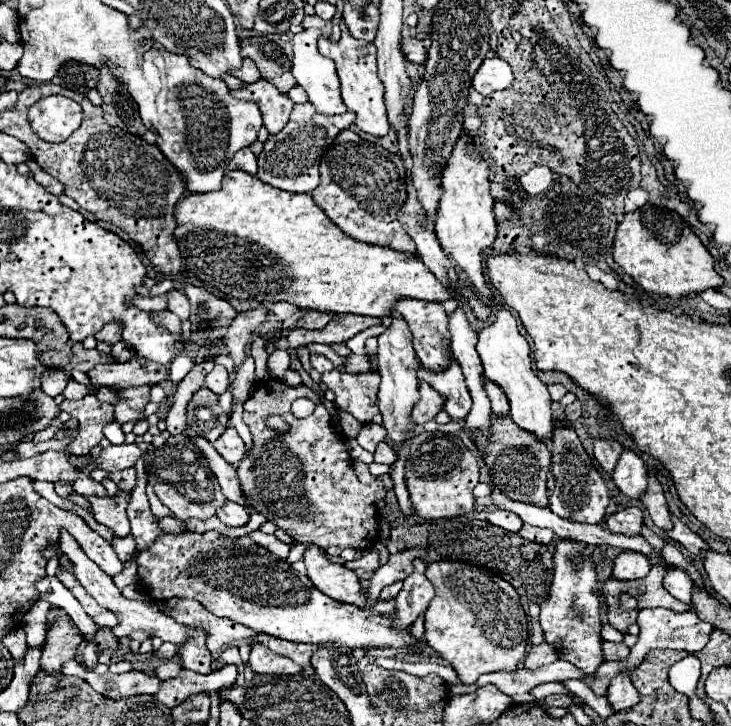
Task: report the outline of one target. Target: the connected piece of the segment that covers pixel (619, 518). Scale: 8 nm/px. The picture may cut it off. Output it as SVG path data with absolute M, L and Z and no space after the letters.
M632 506L632 508L626 508L626 510L620 510L612 516L606 518L606 526L610 532L616 532L616 534L628 534L628 536L636 536L640 534L640 528L642 528L642 510Z

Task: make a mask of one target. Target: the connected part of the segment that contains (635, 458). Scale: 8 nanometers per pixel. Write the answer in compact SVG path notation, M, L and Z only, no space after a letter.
M624 450L618 460L618 466L612 474L612 480L624 496L640 500L642 494L646 492L646 486L648 486L646 466L644 466L642 458L630 450Z

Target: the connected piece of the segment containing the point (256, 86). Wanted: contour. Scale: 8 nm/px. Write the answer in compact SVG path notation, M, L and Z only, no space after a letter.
M256 80L252 84L246 84L240 90L232 90L232 94L236 98L258 104L262 118L264 118L264 126L268 128L270 134L276 134L286 126L288 116L294 108L294 102L286 94L278 92L276 86L272 86L270 82L264 82L264 80Z

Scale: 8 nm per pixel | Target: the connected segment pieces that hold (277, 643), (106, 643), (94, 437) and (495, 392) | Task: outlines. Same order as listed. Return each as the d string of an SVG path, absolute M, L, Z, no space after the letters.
M258 634L256 640L262 642L264 646L268 646L270 650L274 650L276 654L286 656L286 658L294 660L296 664L304 666L304 674L308 674L308 676L314 674L314 670L310 668L310 656L312 656L312 652L314 652L318 646L314 646L314 644L296 644L296 642L272 638L272 636L268 636L268 634Z
M100 628L94 640L98 644L98 650L106 650L106 648L116 648L118 646L118 638L108 628Z
M88 394L72 402L64 400L60 408L78 420L78 436L66 446L66 452L74 456L88 456L90 448L100 444L104 438L104 426L114 420L114 406L100 402L94 394Z
M488 380L486 382L486 392L488 392L488 398L492 400L492 410L498 418L502 416L508 416L508 398L504 396L504 392L500 392L500 388L496 388L496 384L490 384Z

